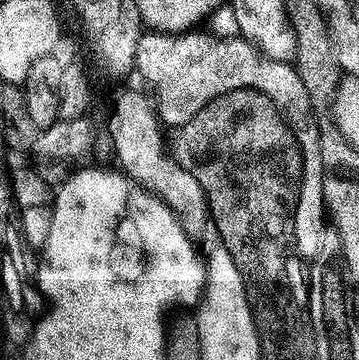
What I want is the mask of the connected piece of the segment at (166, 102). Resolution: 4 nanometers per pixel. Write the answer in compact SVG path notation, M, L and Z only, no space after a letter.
M148 31L141 36L140 43L136 48L135 68L152 69L152 85L156 88L154 96L154 109L161 122L165 126L175 127L190 123L202 107L206 107L218 95L226 95L226 91L238 91L239 89L257 89L269 97L280 109L285 121L292 127L301 125L304 128L305 142L312 141L306 145L306 149L312 155L320 151L320 130L314 124L312 126L312 101L308 88L302 83L295 64L278 59L270 59L260 49L243 37L221 37L214 38L206 31L189 31L187 33L161 33L159 31Z

